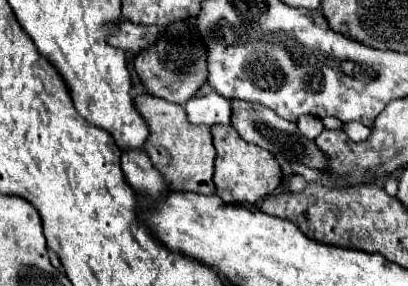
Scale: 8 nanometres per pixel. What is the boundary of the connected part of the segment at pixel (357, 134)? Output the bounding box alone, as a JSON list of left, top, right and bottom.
[342,122,371,142]

